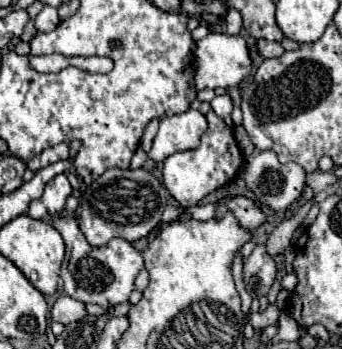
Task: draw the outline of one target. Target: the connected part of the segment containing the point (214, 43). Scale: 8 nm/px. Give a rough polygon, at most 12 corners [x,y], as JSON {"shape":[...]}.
{"shape":[[209,33],[193,51],[197,89],[237,87],[253,71],[241,35]]}

